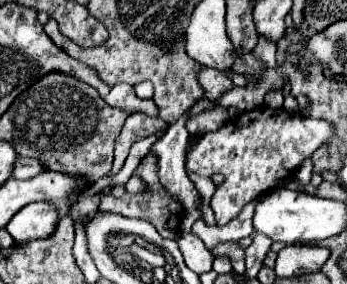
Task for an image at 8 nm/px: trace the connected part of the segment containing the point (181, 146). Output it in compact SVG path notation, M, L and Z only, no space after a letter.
M188 111L168 127L166 135L154 143L152 151L158 155L158 177L162 185L172 193L178 195L182 205L186 209L202 209L200 193L196 191L194 183L186 175L184 155L186 155L186 143L190 133L186 131Z

